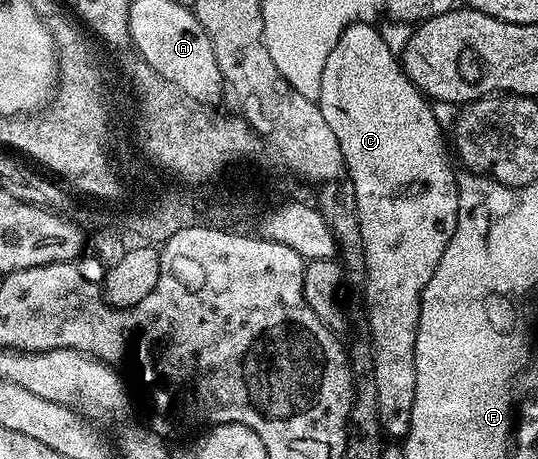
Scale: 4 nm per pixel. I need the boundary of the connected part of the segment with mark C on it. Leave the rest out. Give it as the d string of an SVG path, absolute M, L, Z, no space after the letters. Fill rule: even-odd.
M352 23L341 37L338 44L331 49L327 63L323 65L322 81L320 82L319 93L315 100L321 108L323 118L327 120L327 125L331 125L331 130L335 132L335 137L339 141L339 149L343 149L345 158L345 169L348 182L353 182L351 194L353 203L357 207L359 217L359 229L363 237L363 249L365 250L365 315L369 318L368 338L373 345L373 376L375 377L375 401L377 402L377 412L381 422L381 430L386 436L394 435L394 440L404 440L411 425L411 405L415 405L415 333L419 329L419 309L421 308L421 294L435 274L435 269L439 269L439 257L443 257L443 249L447 249L447 241L451 241L451 233L455 233L455 225L459 221L459 193L457 192L458 172L453 171L454 160L451 158L451 151L445 148L447 145L447 135L443 130L441 122L435 117L433 103L426 96L422 95L413 82L407 77L405 68L401 66L401 60L390 49L385 40L384 34L375 29L376 26L370 23Z

